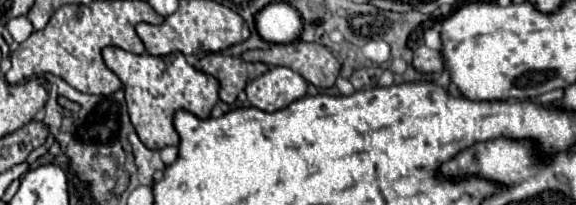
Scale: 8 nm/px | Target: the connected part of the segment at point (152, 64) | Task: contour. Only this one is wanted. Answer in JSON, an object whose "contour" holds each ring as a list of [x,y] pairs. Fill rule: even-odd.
{"contour":[[[119,47],[103,49],[105,65],[123,81],[125,99],[131,123],[139,139],[149,149],[163,149],[167,145],[177,145],[177,131],[173,127],[173,115],[179,109],[185,109],[199,119],[207,119],[211,109],[219,101],[219,81],[203,71],[193,69],[183,53],[171,53],[165,57],[153,57],[149,53],[135,55]]]}

